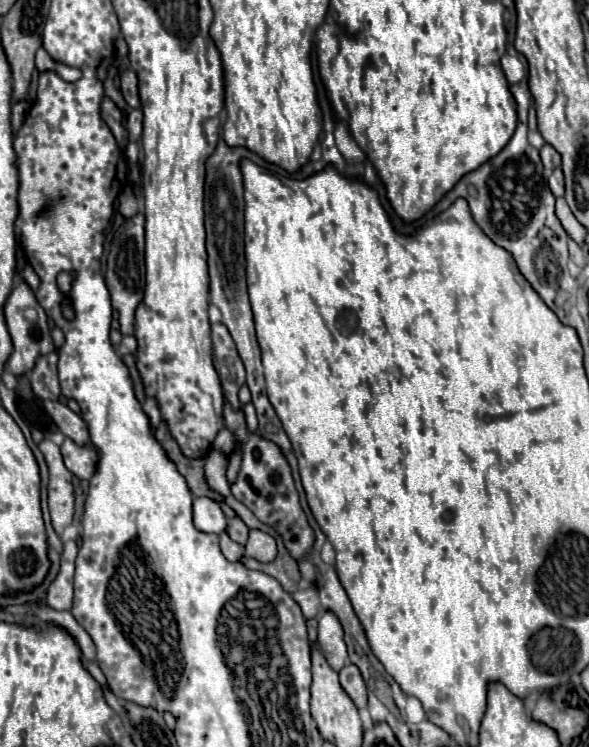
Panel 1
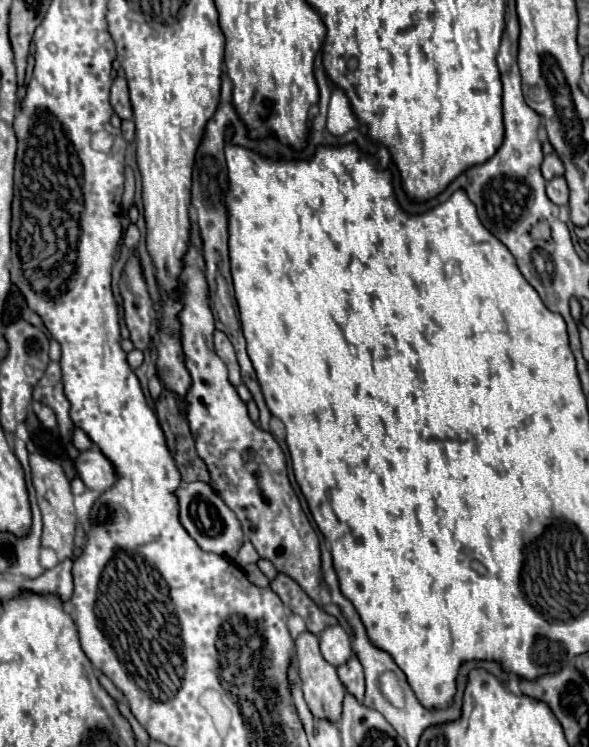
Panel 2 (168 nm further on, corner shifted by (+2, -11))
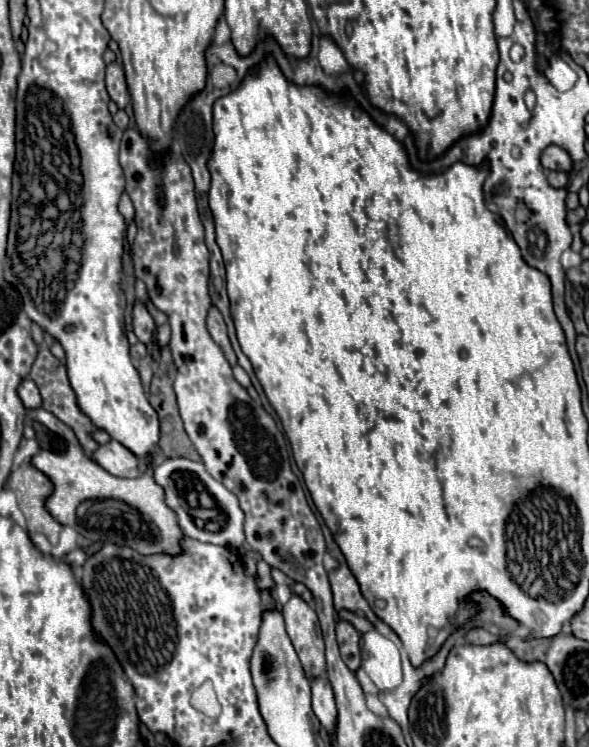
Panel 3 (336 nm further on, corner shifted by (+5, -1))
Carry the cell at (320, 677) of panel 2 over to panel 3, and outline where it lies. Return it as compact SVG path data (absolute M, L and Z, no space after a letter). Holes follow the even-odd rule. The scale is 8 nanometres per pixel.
M297 593L283 605L283 617L287 625L287 635L303 663L309 679L325 673L325 643L319 627L315 609L305 603Z

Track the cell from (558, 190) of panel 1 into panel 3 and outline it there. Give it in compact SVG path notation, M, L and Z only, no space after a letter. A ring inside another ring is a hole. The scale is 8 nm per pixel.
M549 171L549 173L547 173L547 181L549 181L551 187L563 189L563 187L567 187L567 183L569 183L569 175L563 173L563 171Z

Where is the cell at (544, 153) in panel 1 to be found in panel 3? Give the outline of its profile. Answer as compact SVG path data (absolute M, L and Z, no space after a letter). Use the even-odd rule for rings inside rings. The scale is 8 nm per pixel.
M549 145L543 155L541 155L541 165L545 169L559 169L565 173L573 171L573 161L569 157L569 153L557 145Z

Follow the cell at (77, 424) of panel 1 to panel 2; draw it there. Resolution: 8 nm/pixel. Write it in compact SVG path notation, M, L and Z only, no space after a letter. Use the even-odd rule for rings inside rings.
M34 403L34 413L36 413L36 417L40 419L40 423L42 423L44 427L48 427L48 429L58 429L58 421L56 421L54 411L52 411L50 407L46 407L46 405L42 405L42 403Z

